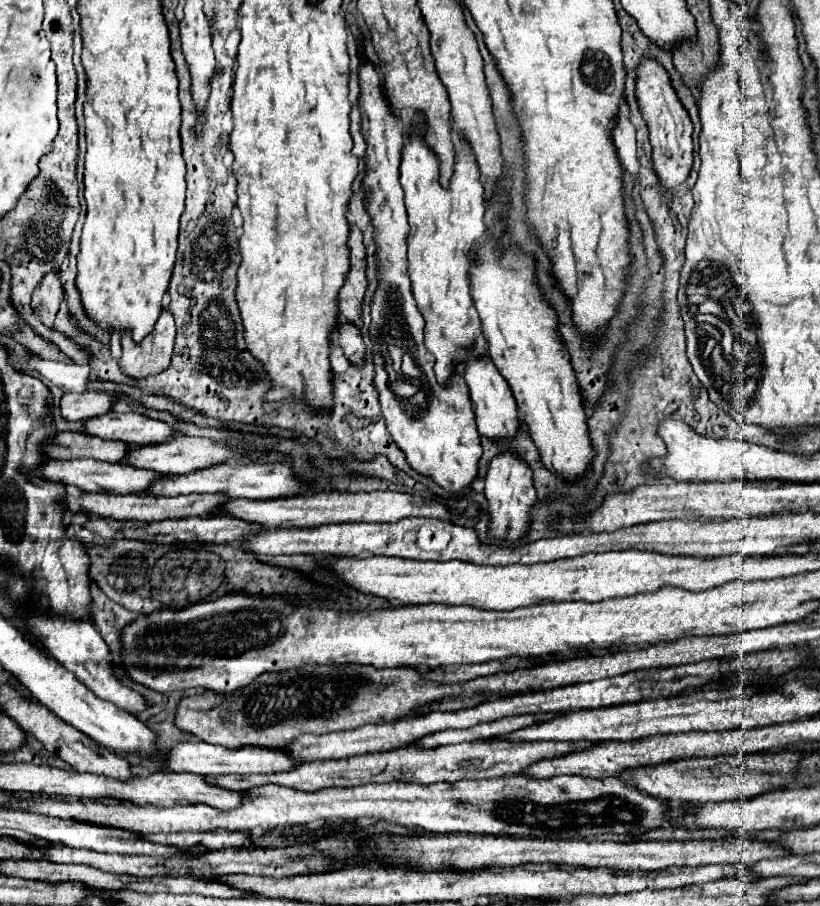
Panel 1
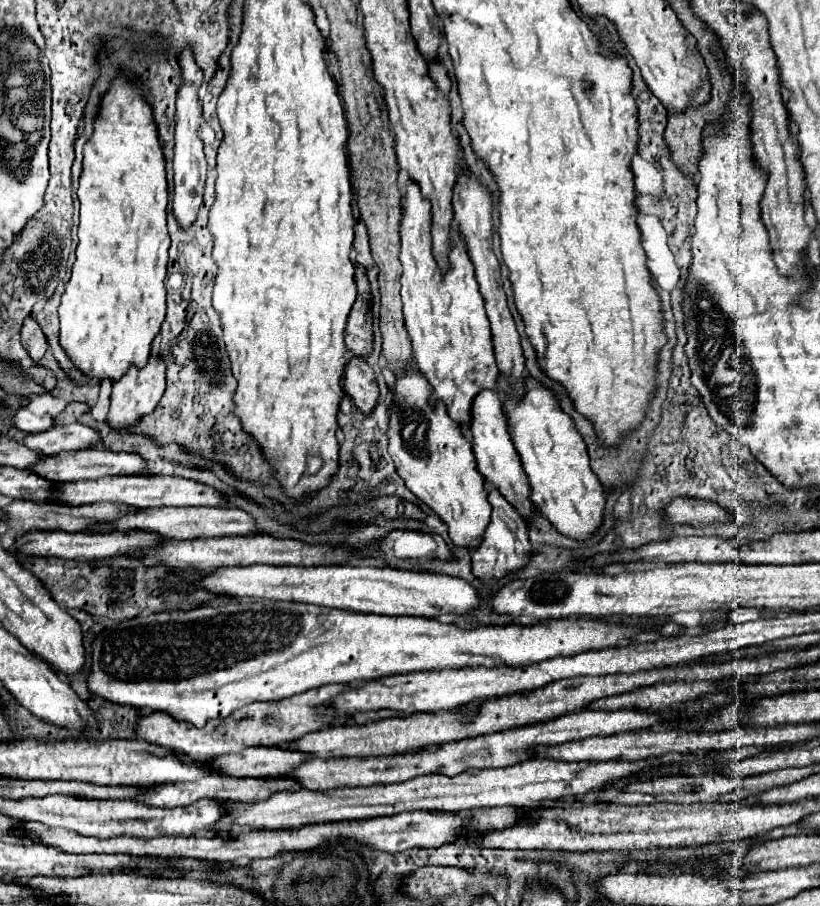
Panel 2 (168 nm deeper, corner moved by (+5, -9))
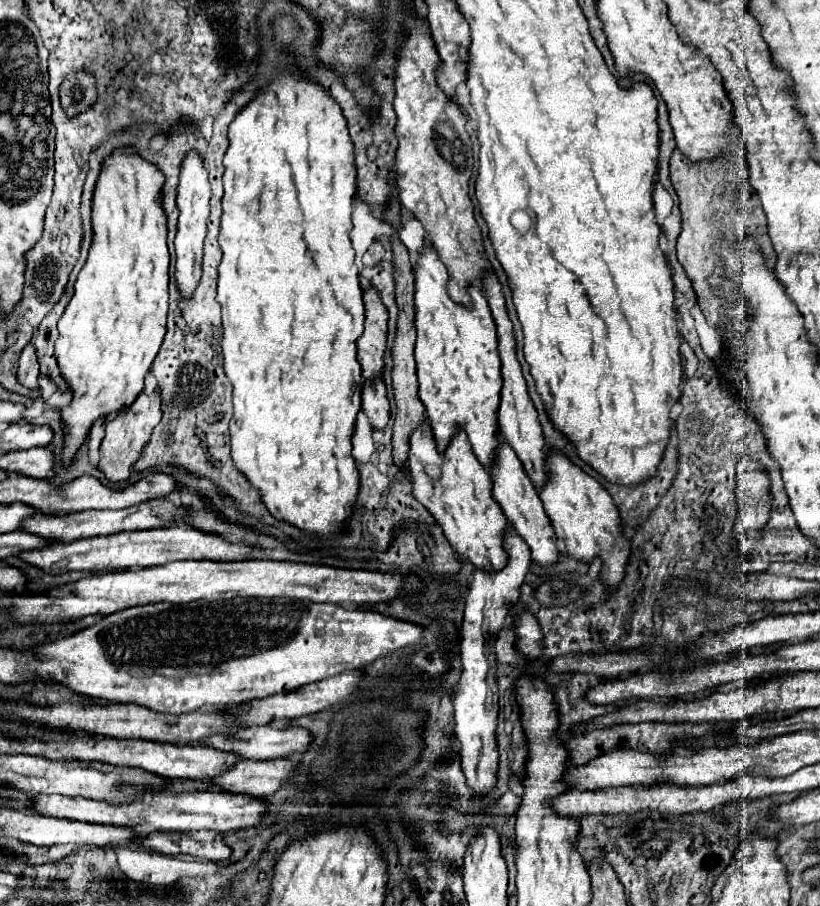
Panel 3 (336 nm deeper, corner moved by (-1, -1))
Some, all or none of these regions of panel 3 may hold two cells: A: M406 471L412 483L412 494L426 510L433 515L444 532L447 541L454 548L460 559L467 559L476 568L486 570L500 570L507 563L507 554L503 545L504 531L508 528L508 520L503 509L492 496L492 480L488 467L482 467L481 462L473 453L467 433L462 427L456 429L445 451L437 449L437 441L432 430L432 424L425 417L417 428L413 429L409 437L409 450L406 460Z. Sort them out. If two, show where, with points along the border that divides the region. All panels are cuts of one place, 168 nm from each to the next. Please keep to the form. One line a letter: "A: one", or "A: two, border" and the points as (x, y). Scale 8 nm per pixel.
A: one

